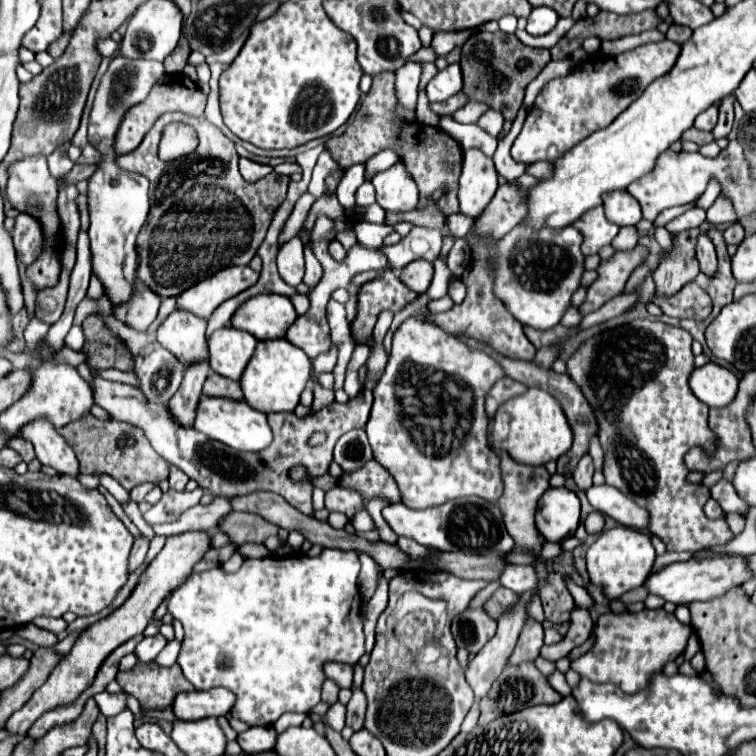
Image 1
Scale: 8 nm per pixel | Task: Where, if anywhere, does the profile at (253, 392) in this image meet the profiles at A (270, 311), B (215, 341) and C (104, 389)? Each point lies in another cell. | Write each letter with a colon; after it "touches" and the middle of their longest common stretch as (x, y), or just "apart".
A: touches (271, 339)
B: touches (248, 361)
C: touches (280, 412)

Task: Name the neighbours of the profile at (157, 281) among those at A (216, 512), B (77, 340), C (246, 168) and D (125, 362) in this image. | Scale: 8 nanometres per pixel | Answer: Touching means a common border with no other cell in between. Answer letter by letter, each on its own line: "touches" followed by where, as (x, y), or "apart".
A: apart
B: apart
C: touches (245, 178)
D: apart

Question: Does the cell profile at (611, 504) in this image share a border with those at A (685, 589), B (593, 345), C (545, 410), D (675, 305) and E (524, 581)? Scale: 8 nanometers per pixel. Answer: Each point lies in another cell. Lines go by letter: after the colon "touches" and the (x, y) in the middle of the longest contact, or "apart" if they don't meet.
A: apart
B: touches (632, 500)
C: apart
D: apart
E: apart

